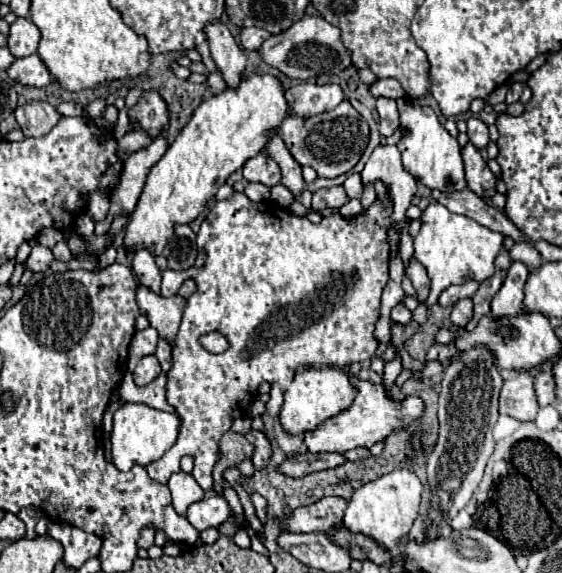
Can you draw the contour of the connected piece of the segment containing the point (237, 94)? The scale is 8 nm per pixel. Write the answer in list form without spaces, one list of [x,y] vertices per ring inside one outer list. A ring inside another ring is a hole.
[[[251,76],[243,78],[237,90],[225,90],[209,100],[205,100],[193,114],[191,122],[181,130],[181,134],[175,138],[173,144],[169,144],[163,158],[153,164],[151,172],[147,174],[145,188],[139,196],[139,202],[131,214],[131,220],[125,228],[123,246],[127,252],[139,252],[149,250],[153,256],[159,256],[167,244],[167,240],[173,234],[175,224],[191,224],[207,206],[207,202],[217,194],[219,186],[225,184],[225,180],[243,164],[259,154],[265,146],[267,136],[271,130],[277,130],[281,120],[287,116],[287,100],[283,98],[285,90],[281,88],[281,82],[271,76]]]

